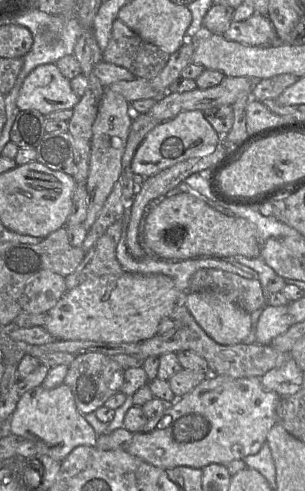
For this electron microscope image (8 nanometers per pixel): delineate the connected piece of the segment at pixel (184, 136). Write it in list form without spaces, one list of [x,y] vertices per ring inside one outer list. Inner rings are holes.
[[[202,111],[181,112],[160,122],[146,135],[134,154],[131,170],[142,181],[179,162],[213,152],[221,138],[205,119]]]

